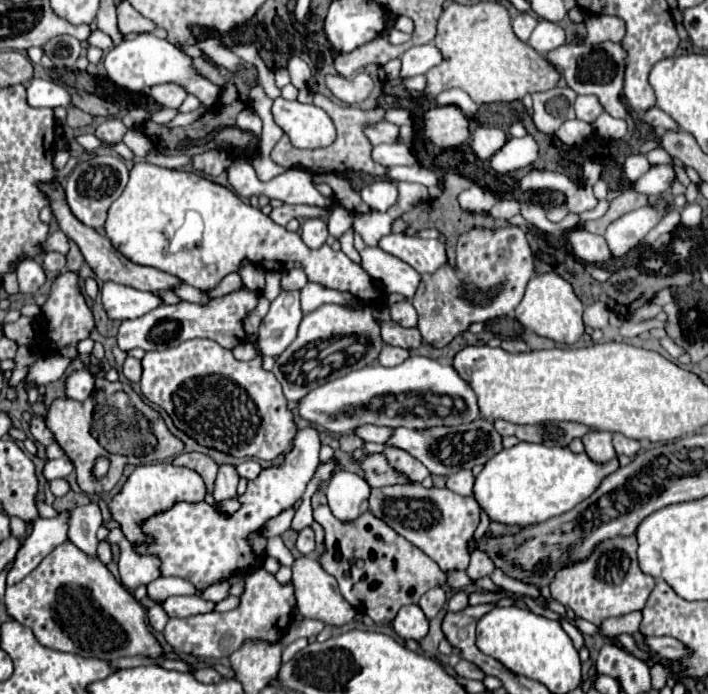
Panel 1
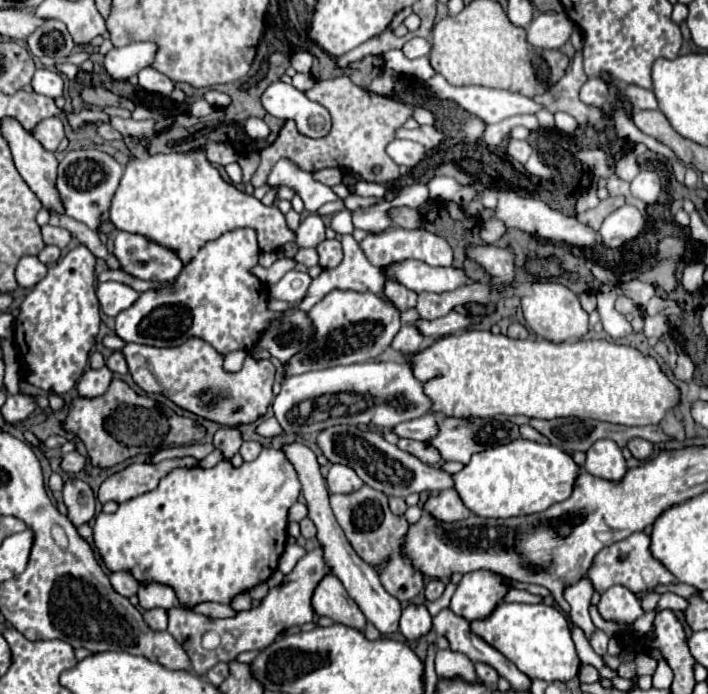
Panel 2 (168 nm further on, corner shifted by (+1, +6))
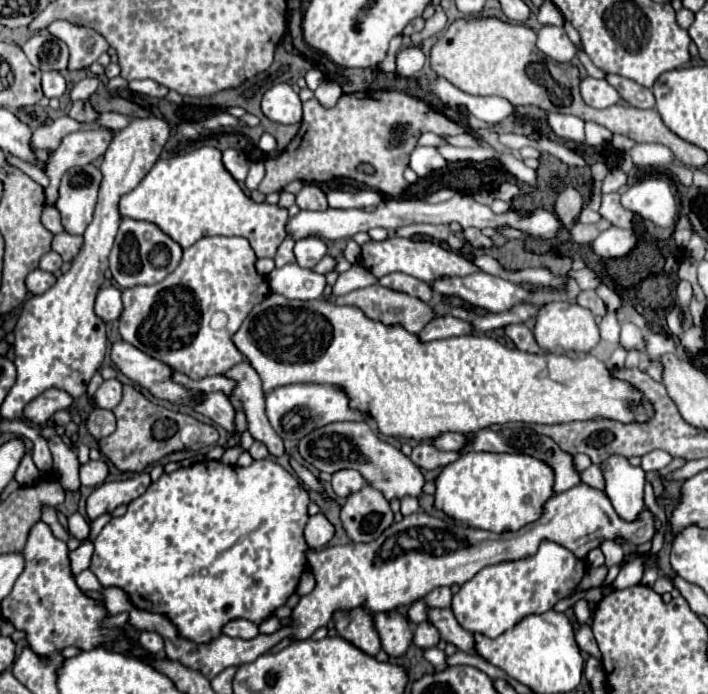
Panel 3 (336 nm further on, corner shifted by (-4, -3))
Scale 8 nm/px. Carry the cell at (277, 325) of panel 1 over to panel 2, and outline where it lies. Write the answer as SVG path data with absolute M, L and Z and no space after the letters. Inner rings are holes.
M288 271L276 285L270 287L270 297L284 301L284 303L298 303L308 285L310 285L310 275L308 273L300 273L300 271Z

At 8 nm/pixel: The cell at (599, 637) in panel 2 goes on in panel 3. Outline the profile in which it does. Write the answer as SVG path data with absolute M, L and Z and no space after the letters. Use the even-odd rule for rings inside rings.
M581 624L581 626L577 628L577 632L575 632L575 642L577 642L577 646L579 646L583 652L587 652L587 654L591 654L591 656L595 656L595 658L601 656L589 624Z

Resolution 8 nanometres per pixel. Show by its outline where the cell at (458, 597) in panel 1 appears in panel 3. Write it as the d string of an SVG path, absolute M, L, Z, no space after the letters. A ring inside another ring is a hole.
M541 542L539 550L531 558L499 562L485 566L471 580L467 580L461 590L453 596L451 610L461 628L467 632L479 632L485 636L499 636L511 630L517 622L531 614L545 614L561 598L575 592L577 584L585 576L587 560L575 558L571 550L559 546L557 542Z

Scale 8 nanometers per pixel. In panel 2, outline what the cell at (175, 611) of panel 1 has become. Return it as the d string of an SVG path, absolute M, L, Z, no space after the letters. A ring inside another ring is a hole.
M204 601L204 603L194 605L194 607L190 607L190 611L202 613L202 615L208 615L208 617L232 617L234 615L234 611L228 605L210 603L210 601Z

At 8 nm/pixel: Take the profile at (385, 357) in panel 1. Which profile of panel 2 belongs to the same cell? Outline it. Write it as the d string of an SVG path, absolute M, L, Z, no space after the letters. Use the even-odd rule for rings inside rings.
M402 325L402 329L396 333L392 341L392 349L402 353L416 353L422 347L424 337L418 333L414 325Z

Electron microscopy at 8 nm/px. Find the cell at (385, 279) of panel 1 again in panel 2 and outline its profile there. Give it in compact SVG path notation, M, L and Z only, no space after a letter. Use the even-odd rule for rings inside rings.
M398 261L394 265L386 265L384 269L386 277L394 277L394 281L402 281L406 289L410 291L452 291L456 287L462 287L470 283L466 273L462 269L454 267L430 267L422 261Z

